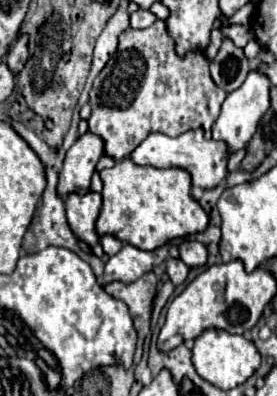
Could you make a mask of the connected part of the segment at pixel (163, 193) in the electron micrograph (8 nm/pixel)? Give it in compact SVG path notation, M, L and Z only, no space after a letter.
M130 159L118 161L112 169L102 169L100 179L104 183L102 187L102 209L96 219L96 233L118 237L122 243L132 243L134 247L144 247L146 251L152 251L152 247L160 247L176 237L194 235L206 229L208 217L204 209L198 205L198 201L190 195L190 175L184 169L154 169L154 167L140 167L132 163Z

